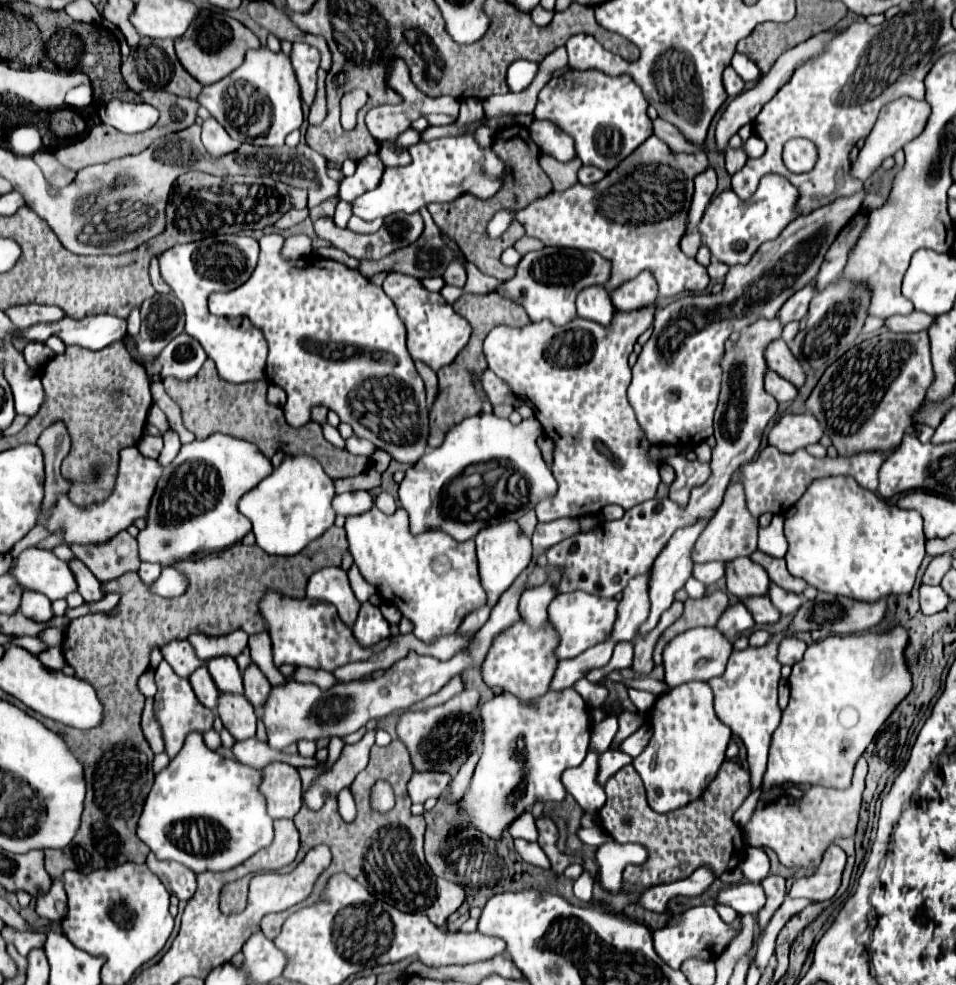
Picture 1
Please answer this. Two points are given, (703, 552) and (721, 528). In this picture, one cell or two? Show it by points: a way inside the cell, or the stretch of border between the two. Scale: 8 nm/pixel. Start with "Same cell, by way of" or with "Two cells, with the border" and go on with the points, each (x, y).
Same cell, by way of (714, 542)

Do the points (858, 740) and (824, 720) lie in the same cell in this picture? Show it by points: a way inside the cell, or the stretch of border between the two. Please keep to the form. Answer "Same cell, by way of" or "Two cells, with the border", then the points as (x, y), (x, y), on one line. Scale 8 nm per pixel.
Same cell, by way of (844, 730)

